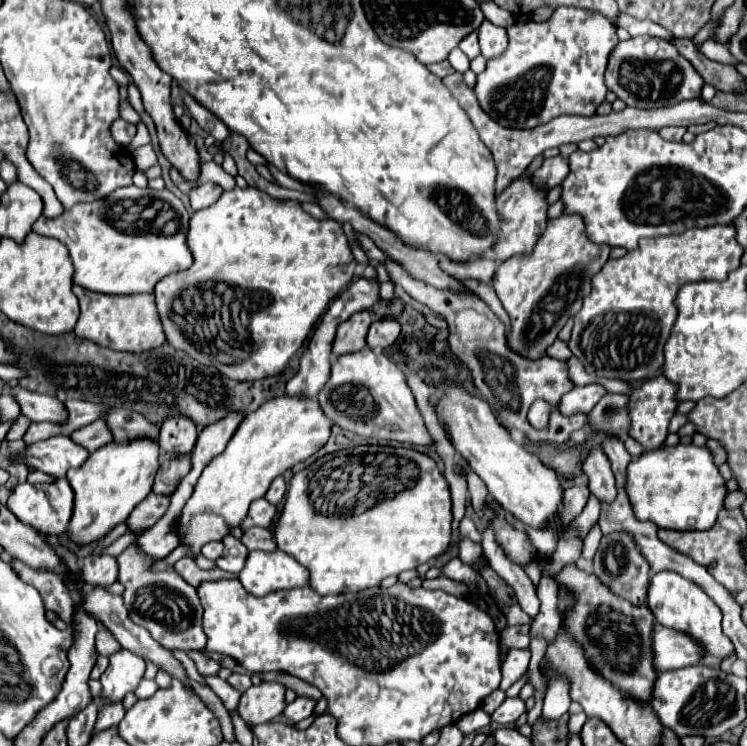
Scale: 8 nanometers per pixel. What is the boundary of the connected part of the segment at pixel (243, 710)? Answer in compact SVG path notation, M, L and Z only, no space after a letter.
M263 681L261 685L249 687L239 701L239 715L249 729L255 725L273 721L285 707L285 687L281 683Z

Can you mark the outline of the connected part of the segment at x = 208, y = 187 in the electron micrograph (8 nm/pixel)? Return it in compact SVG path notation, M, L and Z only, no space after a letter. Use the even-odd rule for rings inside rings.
M213 183L199 185L189 195L191 197L191 209L199 211L199 209L205 209L205 207L211 207L221 197L221 193L223 193L223 189L219 185L213 185Z

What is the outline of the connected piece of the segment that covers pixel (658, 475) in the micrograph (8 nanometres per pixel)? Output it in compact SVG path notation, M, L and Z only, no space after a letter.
M675 445L645 451L627 465L627 497L639 521L651 521L661 529L703 531L711 527L723 509L725 479L713 463L707 447Z

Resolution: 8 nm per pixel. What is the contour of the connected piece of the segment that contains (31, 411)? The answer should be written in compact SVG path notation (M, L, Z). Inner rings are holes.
M21 385L7 387L7 391L9 391L9 395L15 395L19 407L21 407L21 415L29 417L31 421L59 423L59 421L65 421L65 417L67 417L63 403L57 401L55 397L31 393L31 391L23 389Z

